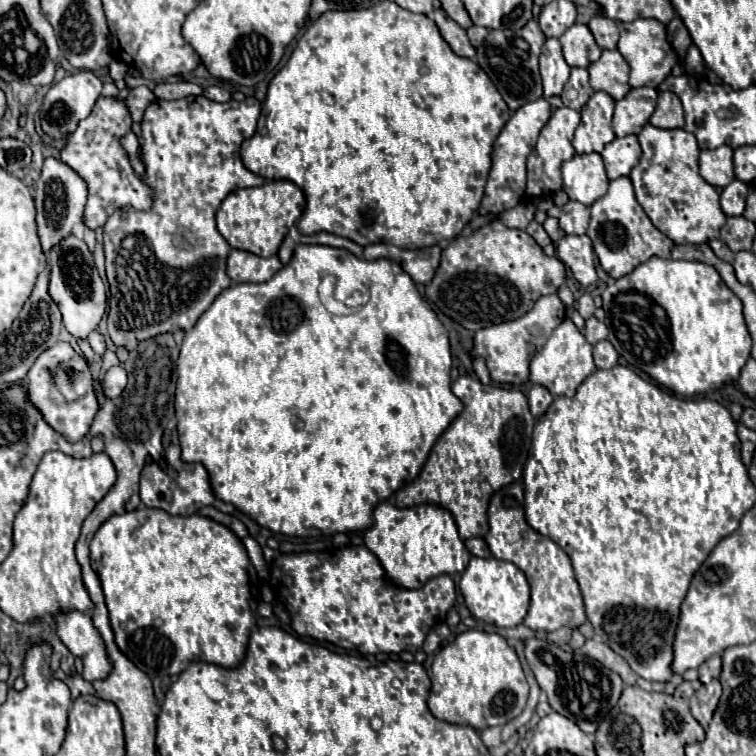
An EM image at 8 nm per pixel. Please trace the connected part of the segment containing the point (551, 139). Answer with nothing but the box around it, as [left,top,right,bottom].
[526,107,580,197]

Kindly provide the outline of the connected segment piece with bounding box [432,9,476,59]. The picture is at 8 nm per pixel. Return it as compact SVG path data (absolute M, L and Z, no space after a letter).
M442 9L434 11L434 13L432 13L432 19L436 21L436 25L438 25L438 29L440 29L444 41L452 47L452 51L454 51L456 55L468 57L468 59L474 59L474 57L476 57L476 49L470 45L466 31L464 31L456 21L448 19L448 15L446 15Z

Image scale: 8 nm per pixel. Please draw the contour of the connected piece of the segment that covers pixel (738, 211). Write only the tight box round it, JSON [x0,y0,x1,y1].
[720,179,748,217]

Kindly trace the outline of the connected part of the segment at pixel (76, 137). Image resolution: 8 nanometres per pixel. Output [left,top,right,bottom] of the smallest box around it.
[62,97,152,229]

